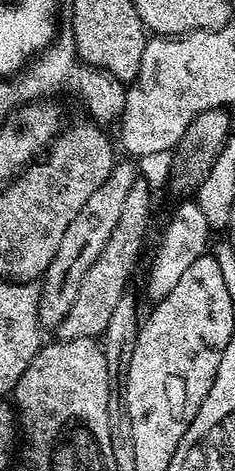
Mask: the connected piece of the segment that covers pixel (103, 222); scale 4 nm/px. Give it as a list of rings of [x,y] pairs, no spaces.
[[[119,160],[114,170],[88,195],[88,203],[76,211],[76,219],[68,223],[68,231],[64,231],[64,239],[60,239],[60,247],[52,259],[52,263],[40,278],[38,290],[38,322],[47,330],[57,330],[58,325],[66,318],[68,311],[72,311],[72,303],[80,291],[80,283],[84,283],[84,275],[88,275],[88,267],[100,259],[100,251],[108,243],[116,222],[120,219],[122,208],[132,183],[139,180],[140,173],[134,170],[130,161]]]

